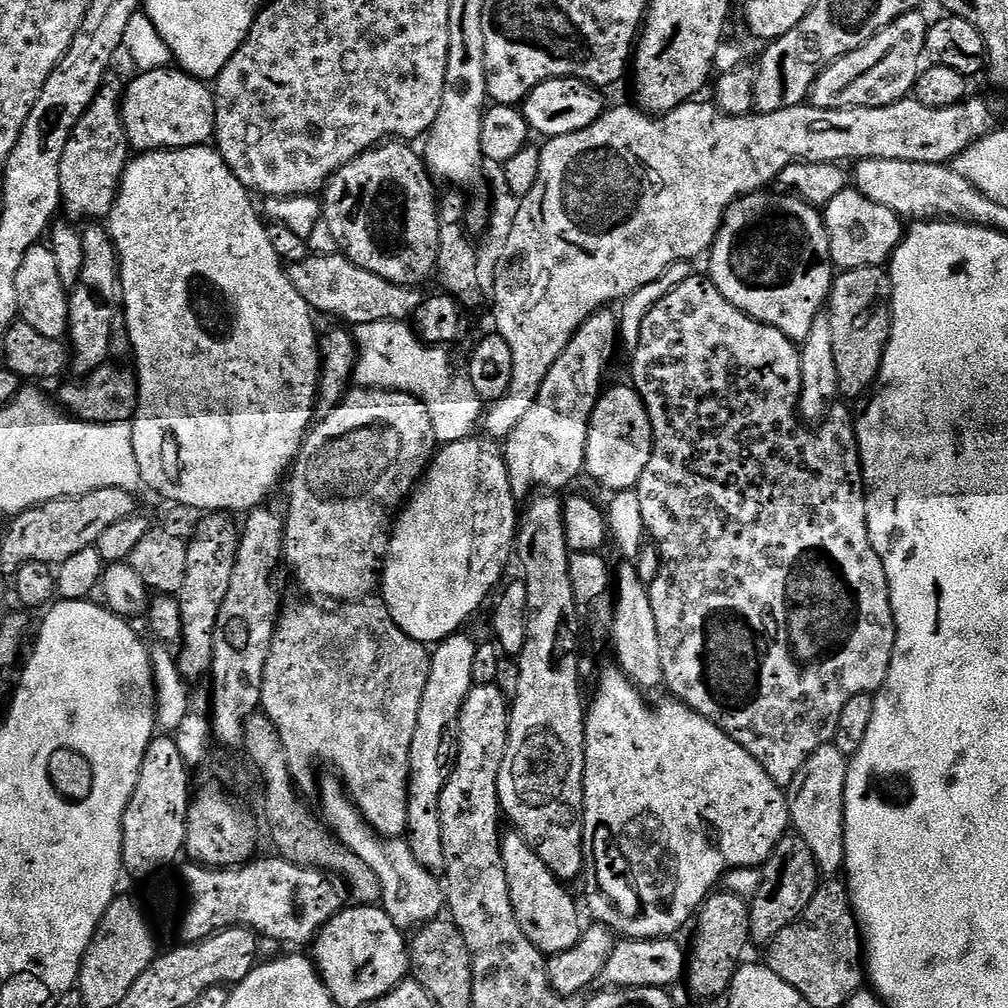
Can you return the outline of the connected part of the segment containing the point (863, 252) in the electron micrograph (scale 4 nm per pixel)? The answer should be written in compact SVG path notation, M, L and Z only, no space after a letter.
M852 186L844 188L842 194L837 194L836 197L830 198L830 202L825 204L822 209L822 215L824 225L828 231L832 262L840 270L887 265L891 261L893 252L900 245L900 241L906 231L901 217L896 216L894 210L886 210L886 206L878 206L878 202L870 202L870 198L866 198Z

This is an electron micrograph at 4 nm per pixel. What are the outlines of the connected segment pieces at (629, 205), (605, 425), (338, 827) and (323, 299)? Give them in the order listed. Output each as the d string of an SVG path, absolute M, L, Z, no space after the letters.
M900 98L893 99L890 106L885 108L847 108L846 110L830 110L829 108L814 108L811 103L805 102L794 106L793 108L787 108L786 110L778 110L777 112L762 112L759 114L749 114L747 116L725 116L719 108L716 107L715 103L708 102L708 104L696 104L700 102L689 102L686 104L680 104L672 112L665 112L659 118L653 118L651 115L645 114L639 107L633 106L631 103L624 104L621 108L609 107L606 111L595 120L590 126L586 126L586 130L578 130L574 134L562 134L561 136L553 136L543 141L544 149L540 152L540 168L535 169L536 181L530 191L522 197L519 201L520 209L516 212L516 217L512 220L512 229L508 232L508 237L504 240L504 249L500 252L500 261L496 264L496 277L492 280L492 316L496 319L496 328L494 328L495 335L501 336L506 342L506 346L510 346L510 354L514 358L514 374L512 375L512 381L508 387L508 392L501 400L489 403L486 411L482 416L482 432L485 437L491 438L496 442L503 442L507 440L508 435L514 430L514 426L518 426L518 422L522 422L522 418L526 418L526 414L530 410L530 406L534 406L534 402L538 398L538 390L542 386L542 382L546 382L546 374L550 374L550 366L554 366L554 362L558 362L558 358L562 354L562 350L566 350L566 346L574 338L574 334L577 330L589 318L596 315L597 312L607 309L608 304L611 300L616 302L623 302L629 297L635 297L641 290L647 288L649 284L659 279L661 275L672 264L682 263L684 261L695 261L695 256L703 257L705 253L711 249L712 243L716 241L716 231L720 228L720 225L724 219L724 211L729 208L734 201L739 200L741 196L749 196L752 192L758 192L769 187L768 184L777 179L782 170L786 170L786 166L795 164L797 162L803 162L805 164L840 164L845 162L844 160L852 160L851 162L859 162L862 160L877 160L878 158L894 158L895 160L901 160L902 162L934 162L935 164L948 164L949 162L955 161L957 156L962 155L966 149L969 148L974 142L978 142L983 136L987 136L989 132L993 131L997 127L998 121L996 116L992 113L992 108L984 100L972 100L973 98L965 99L959 104L950 106L949 108L931 108L930 106L922 106L922 102L918 102L914 98L908 98L908 100L900 100Z
M610 388L601 395L592 411L584 467L587 475L592 475L602 487L609 488L609 493L615 494L635 489L642 478L642 470L646 470L652 453L652 423L635 388Z
M321 775L318 780L318 792L320 788L320 812L323 823L329 832L339 840L346 850L358 854L366 866L376 876L380 884L379 903L384 913L392 919L394 926L402 930L419 930L431 920L437 919L446 908L446 888L440 884L437 875L427 872L414 858L407 839L385 838L379 836L375 830L368 825L366 818L361 814L360 808L352 801L343 780L339 775Z
M309 254L302 262L291 265L287 269L287 274L294 290L298 290L298 294L302 294L302 298L306 298L313 313L325 312L328 316L337 316L340 319L337 321L348 326L366 322L386 322L387 320L407 321L409 318L415 317L416 312L420 309L420 304L426 299L425 293L420 293L419 287L395 284L378 274L370 274L370 270L362 270L358 266L354 266L354 262L350 262L342 254L334 256Z

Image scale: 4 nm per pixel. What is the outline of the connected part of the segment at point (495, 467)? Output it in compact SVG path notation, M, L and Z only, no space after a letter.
M469 438L459 440L453 444L443 445L433 455L432 463L428 465L427 472L424 473L410 499L403 505L402 511L397 515L391 537L388 541L388 553L385 556L384 569L381 572L381 597L387 609L390 610L395 624L408 637L414 638L415 641L425 646L440 643L446 637L455 635L461 629L459 627L485 602L490 588L494 587L497 583L497 586L501 583L500 578L504 572L503 566L508 560L511 561L514 556L514 545L518 531L518 508L516 512L518 497L512 493L512 483L508 477L508 468L504 465L501 449L491 439L476 439Z

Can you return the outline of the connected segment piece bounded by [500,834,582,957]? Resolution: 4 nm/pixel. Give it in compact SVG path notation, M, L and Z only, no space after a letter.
M505 835L500 841L500 849L510 890L510 902L514 906L518 926L522 926L522 934L526 934L526 938L530 938L530 942L534 942L534 946L545 957L570 950L570 946L580 941L582 923L580 924L580 912L576 909L571 894L564 889L567 887L548 869L546 862L542 862L542 858L538 858L538 854L530 850L522 837Z

